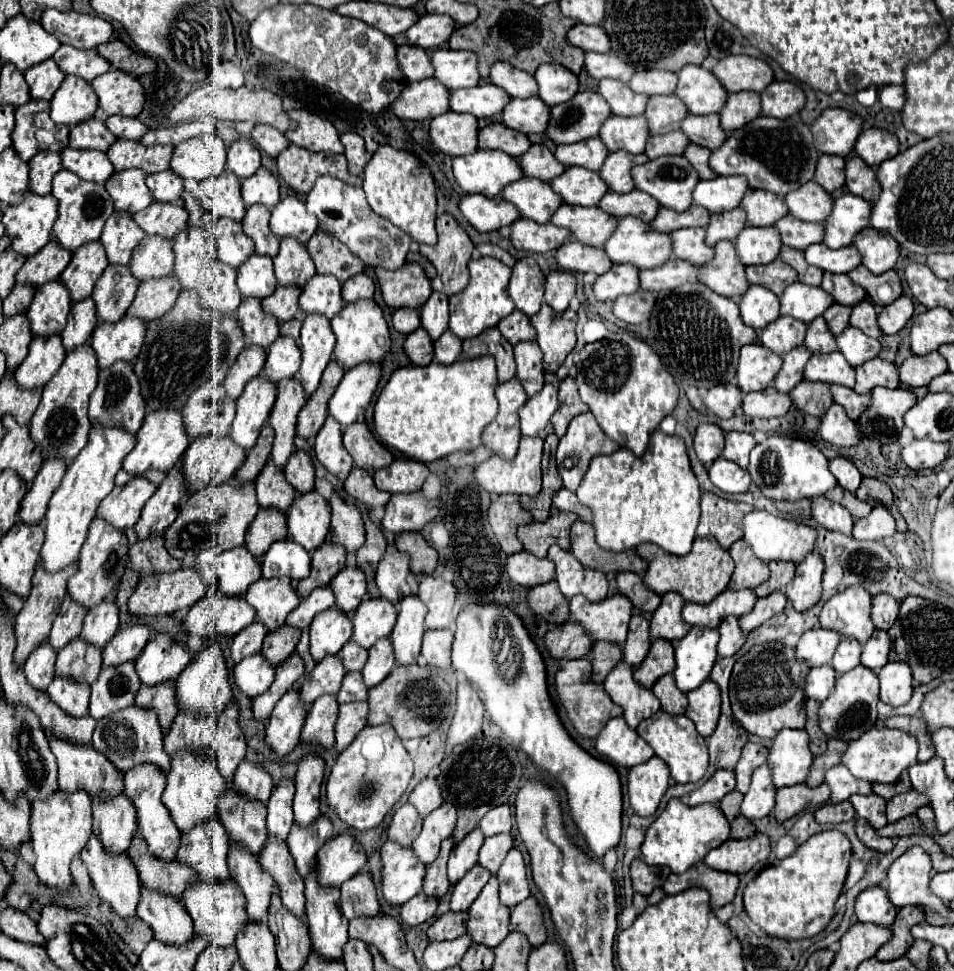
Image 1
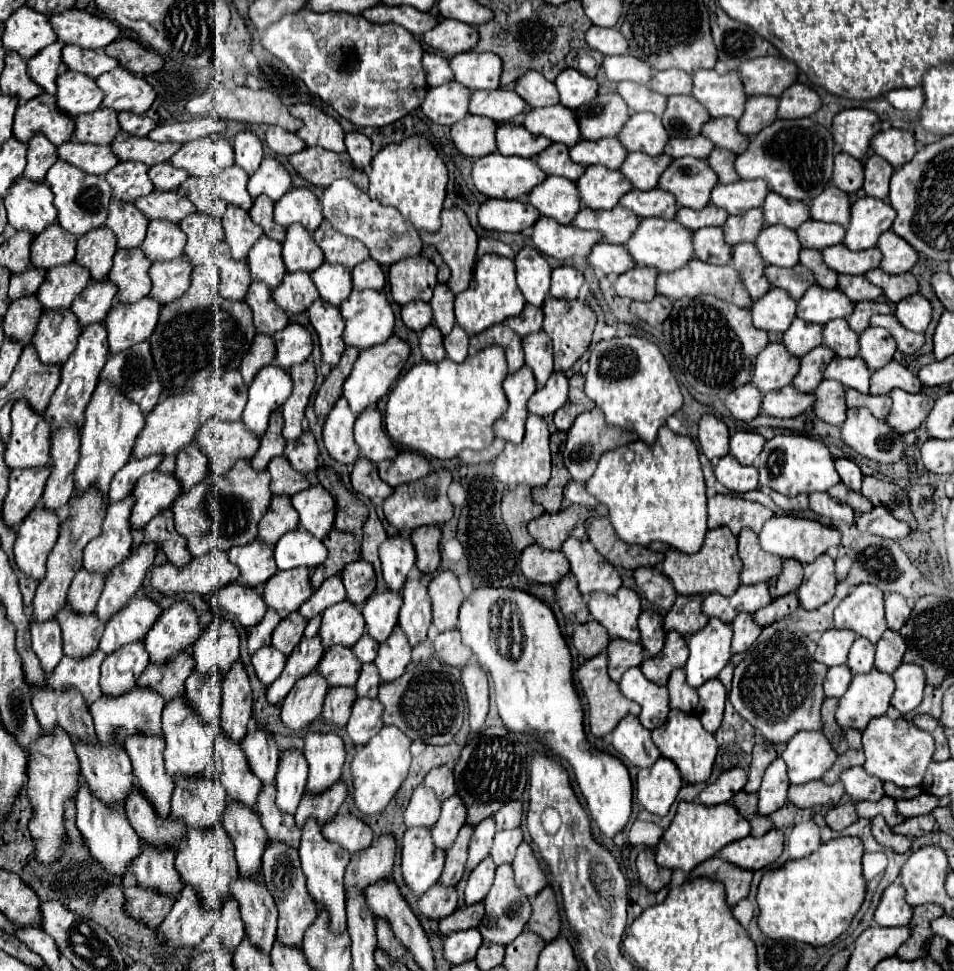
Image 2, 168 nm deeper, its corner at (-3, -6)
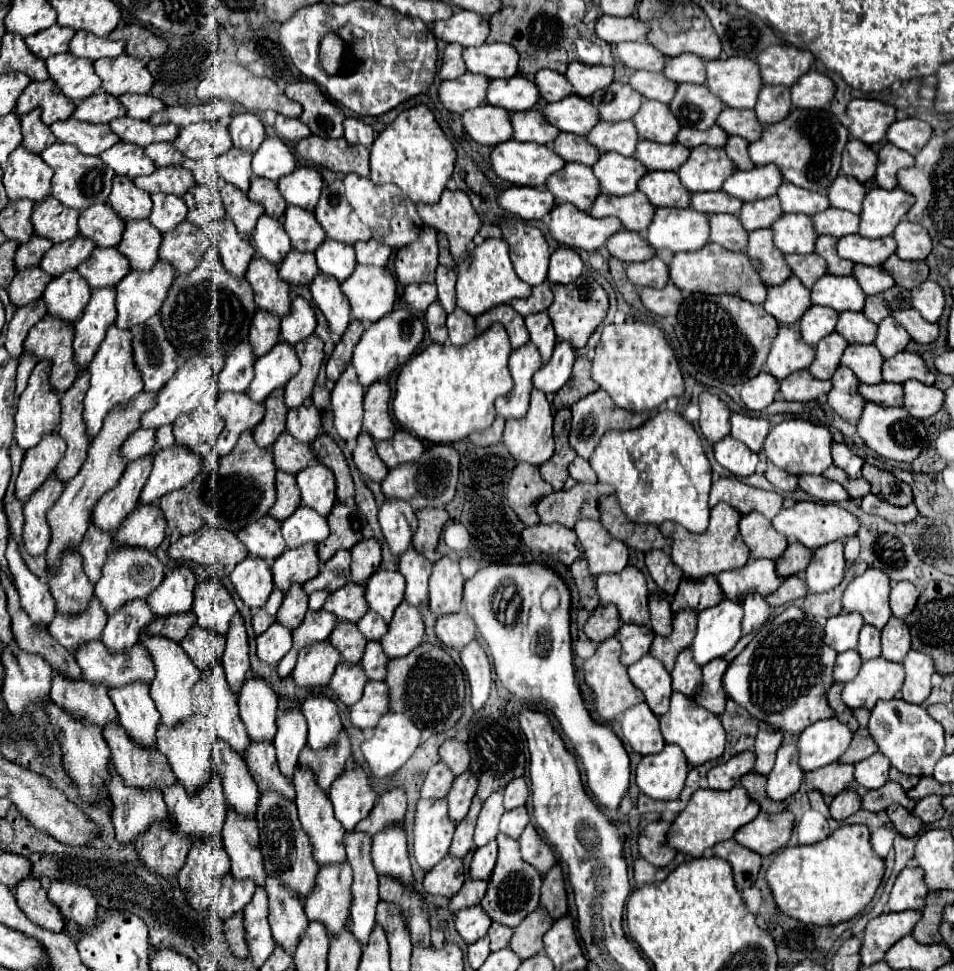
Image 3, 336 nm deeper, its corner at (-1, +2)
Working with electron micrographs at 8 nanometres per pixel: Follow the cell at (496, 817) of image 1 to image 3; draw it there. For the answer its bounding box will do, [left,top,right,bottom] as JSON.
[504,779,528,811]

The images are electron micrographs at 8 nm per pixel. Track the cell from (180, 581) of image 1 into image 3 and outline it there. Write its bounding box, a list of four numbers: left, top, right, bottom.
[168,527,248,569]

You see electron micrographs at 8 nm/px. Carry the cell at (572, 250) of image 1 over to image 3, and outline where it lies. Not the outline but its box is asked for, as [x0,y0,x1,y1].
[606,231,654,263]

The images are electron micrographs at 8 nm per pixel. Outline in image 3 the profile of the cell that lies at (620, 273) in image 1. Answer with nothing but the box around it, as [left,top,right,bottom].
[626,257,668,287]

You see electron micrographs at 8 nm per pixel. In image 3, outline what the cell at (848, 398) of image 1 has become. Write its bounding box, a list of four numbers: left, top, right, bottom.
[858,383,902,407]

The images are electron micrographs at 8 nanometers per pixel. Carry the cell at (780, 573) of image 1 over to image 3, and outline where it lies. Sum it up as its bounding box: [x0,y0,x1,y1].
[776,543,812,579]

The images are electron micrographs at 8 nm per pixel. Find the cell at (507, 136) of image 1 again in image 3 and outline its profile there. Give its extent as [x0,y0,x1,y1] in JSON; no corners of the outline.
[510,111,558,145]

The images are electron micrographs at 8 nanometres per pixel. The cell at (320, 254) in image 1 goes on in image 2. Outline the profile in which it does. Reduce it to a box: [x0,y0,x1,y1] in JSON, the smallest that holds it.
[314,219,370,269]

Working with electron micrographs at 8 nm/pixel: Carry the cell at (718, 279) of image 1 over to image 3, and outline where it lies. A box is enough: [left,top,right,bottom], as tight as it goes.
[746,229,792,285]

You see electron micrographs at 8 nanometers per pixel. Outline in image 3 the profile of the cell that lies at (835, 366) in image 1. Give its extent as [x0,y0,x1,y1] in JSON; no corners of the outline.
[840,345,882,383]

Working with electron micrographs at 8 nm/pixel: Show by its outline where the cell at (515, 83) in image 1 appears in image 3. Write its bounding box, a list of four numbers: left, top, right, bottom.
[534,69,572,103]

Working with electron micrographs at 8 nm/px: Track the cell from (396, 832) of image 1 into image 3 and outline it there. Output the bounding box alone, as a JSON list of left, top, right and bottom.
[420,763,454,799]

